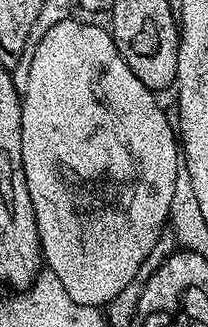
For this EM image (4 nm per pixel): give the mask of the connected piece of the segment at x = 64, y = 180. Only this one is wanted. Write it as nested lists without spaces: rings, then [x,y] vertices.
[[[68,19],[57,23],[46,32],[41,43],[37,44],[33,55],[32,67],[29,70],[28,89],[21,93],[23,114],[21,115],[21,159],[25,171],[25,183],[29,191],[29,199],[33,203],[33,215],[37,219],[37,231],[43,248],[43,259],[46,268],[61,279],[65,291],[69,291],[69,299],[73,303],[106,307],[128,283],[133,283],[141,263],[149,259],[149,251],[153,251],[153,243],[157,243],[160,233],[164,232],[170,215],[170,203],[173,202],[174,189],[181,178],[181,145],[177,140],[177,129],[167,118],[165,110],[159,106],[160,99],[137,79],[130,70],[129,63],[121,55],[114,39],[106,28],[90,25],[87,21]]]

